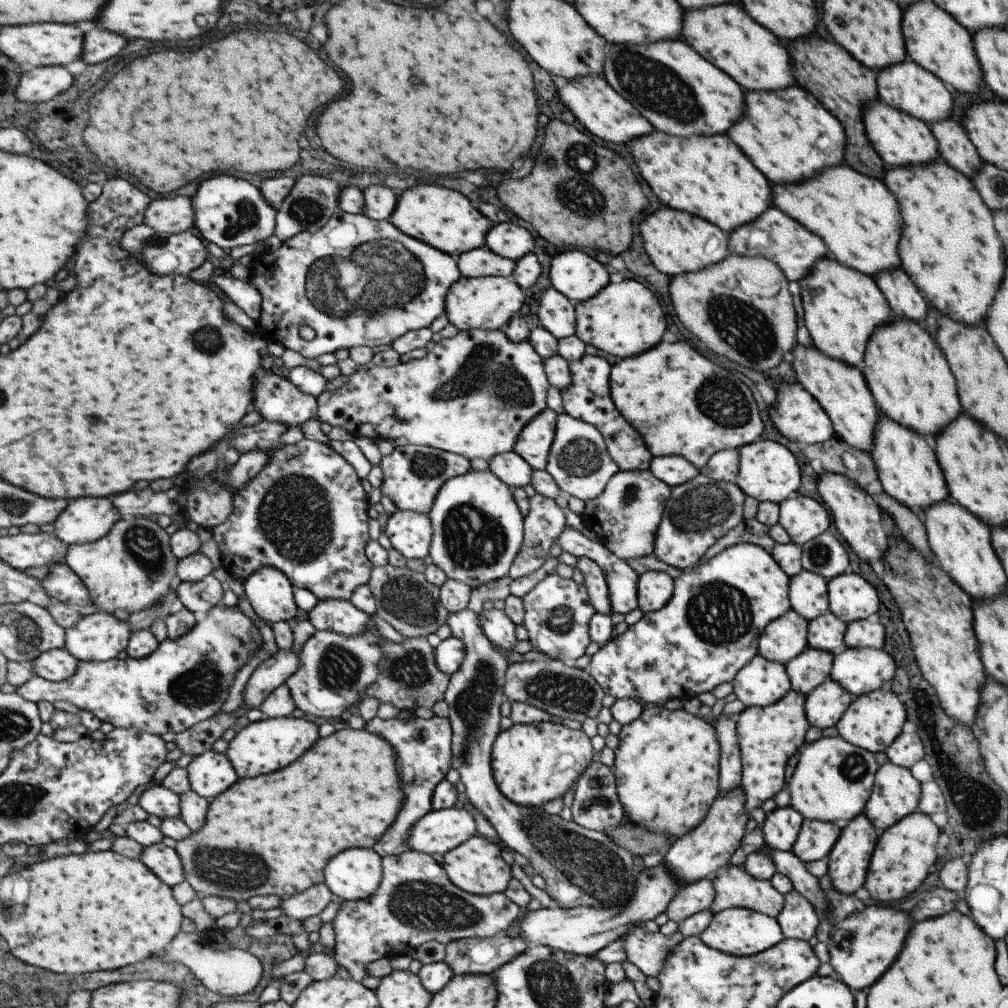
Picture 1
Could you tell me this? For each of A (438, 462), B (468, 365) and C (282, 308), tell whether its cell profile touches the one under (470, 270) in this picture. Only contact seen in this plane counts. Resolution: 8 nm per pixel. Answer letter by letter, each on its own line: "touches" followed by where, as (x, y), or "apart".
A: apart
B: apart
C: touches (456, 266)

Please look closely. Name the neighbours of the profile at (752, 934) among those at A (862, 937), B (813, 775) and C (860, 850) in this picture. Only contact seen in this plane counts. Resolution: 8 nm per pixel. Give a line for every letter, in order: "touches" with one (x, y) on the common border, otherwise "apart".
A: apart
B: apart
C: apart

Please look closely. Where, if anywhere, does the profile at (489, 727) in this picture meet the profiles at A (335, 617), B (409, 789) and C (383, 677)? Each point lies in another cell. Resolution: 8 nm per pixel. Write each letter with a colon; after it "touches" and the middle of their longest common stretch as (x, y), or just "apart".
A: apart
B: touches (449, 741)
C: touches (446, 687)

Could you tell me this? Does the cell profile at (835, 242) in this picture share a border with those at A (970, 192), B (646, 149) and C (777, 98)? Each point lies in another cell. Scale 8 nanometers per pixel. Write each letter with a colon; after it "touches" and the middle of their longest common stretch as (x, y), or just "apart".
A: touches (898, 218)
B: touches (770, 193)
C: touches (797, 182)

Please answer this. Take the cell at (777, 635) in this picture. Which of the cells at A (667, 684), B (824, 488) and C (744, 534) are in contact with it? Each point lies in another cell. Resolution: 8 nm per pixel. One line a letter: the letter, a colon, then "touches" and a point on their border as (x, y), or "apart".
A: touches (764, 627)
B: apart
C: apart

